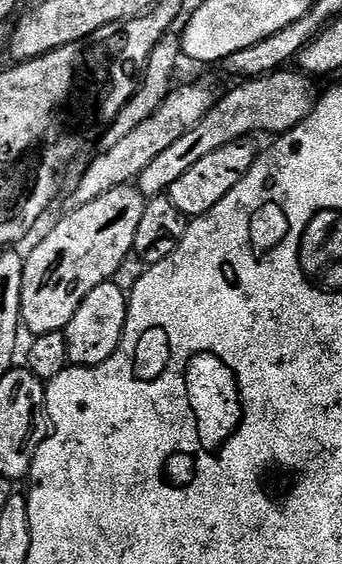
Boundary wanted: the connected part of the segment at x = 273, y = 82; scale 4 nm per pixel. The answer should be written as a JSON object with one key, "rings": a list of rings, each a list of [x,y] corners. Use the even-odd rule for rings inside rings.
{"rings":[[[279,71],[264,77],[243,80],[241,83],[235,84],[238,86],[231,93],[226,93],[223,97],[221,94],[199,125],[192,127],[192,131],[188,131],[188,135],[180,135],[180,139],[176,139],[176,143],[172,143],[172,147],[167,147],[163,153],[156,155],[156,159],[152,159],[152,163],[148,163],[148,167],[144,167],[144,171],[138,176],[136,182],[136,188],[142,192],[143,197],[149,199],[169,194],[172,183],[176,183],[176,179],[180,179],[180,175],[184,175],[184,171],[188,171],[199,159],[204,159],[204,155],[212,155],[212,151],[216,151],[228,143],[241,141],[254,135],[250,133],[281,135],[298,126],[314,108],[316,92],[314,93],[313,87],[310,86],[312,81],[309,76],[298,71],[286,72],[290,71]]]}

